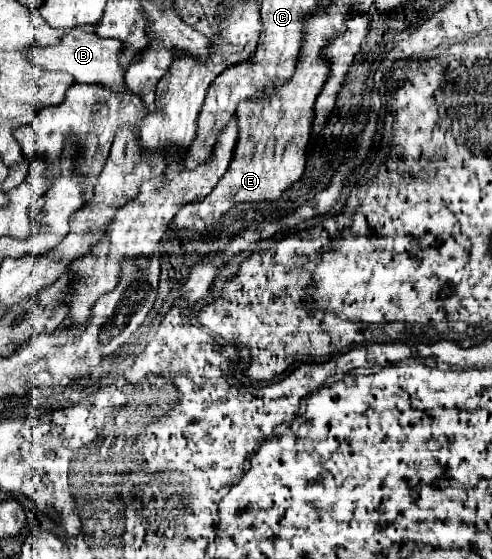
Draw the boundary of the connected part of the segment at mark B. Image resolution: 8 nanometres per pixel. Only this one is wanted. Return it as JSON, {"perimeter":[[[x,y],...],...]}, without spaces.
{"perimeter":[[[72,28],[66,30],[62,44],[50,46],[50,48],[40,48],[34,46],[34,50],[28,52],[30,62],[44,66],[44,70],[64,70],[76,78],[80,84],[96,84],[102,86],[110,92],[130,92],[130,88],[124,82],[124,66],[120,64],[120,56],[124,54],[124,42],[118,40],[104,40],[98,38],[92,32],[86,32],[84,28]]]}

